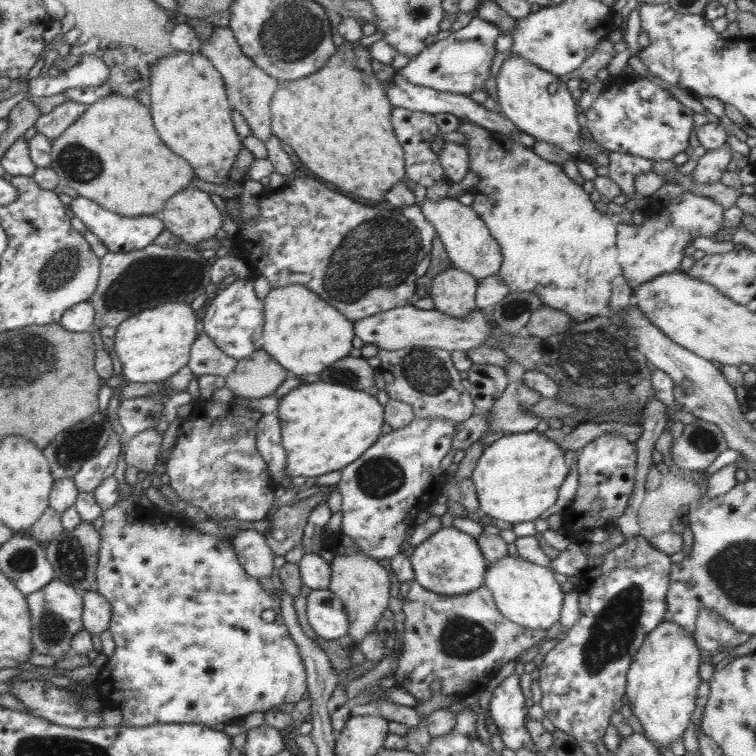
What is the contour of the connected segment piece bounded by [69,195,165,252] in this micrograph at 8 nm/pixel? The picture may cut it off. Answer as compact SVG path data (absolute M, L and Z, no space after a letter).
M78 195L69 204L75 216L80 218L86 228L96 234L96 238L106 246L110 252L130 252L140 250L153 243L153 240L165 229L160 216L122 216L116 212L110 212L96 204L93 200Z

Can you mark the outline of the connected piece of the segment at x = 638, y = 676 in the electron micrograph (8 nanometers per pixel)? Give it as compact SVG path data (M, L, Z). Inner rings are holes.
M668 616L644 639L642 647L634 655L632 663L627 672L627 685L625 688L626 696L630 701L630 708L633 715L639 718L640 724L644 729L644 736L659 746L670 747L675 740L680 740L685 734L685 730L691 725L690 717L696 708L696 692L700 686L700 667L701 650L696 645L693 635L683 630Z

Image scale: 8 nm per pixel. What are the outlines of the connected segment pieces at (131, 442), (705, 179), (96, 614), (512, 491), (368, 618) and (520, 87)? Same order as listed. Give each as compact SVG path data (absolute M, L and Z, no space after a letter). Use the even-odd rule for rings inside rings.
M156 427L137 432L133 437L127 438L126 443L124 460L127 466L147 473L153 472L162 444L162 435L156 431Z
M724 143L716 150L707 151L699 158L698 165L691 174L694 184L702 186L702 184L721 182L722 174L727 170L730 160L734 157L728 143Z
M96 590L84 591L83 598L83 628L91 635L102 634L109 629L111 621L111 606L104 596Z
M536 430L507 434L485 447L471 474L480 512L512 525L535 522L558 500L559 488L569 473L564 454L555 441Z
M355 552L352 556L336 555L330 566L331 578L328 589L342 601L349 620L348 636L353 638L354 647L357 647L369 632L375 630L376 622L382 618L382 613L388 608L390 578L384 566L362 552Z
M509 57L504 60L496 78L497 96L504 117L536 141L554 144L560 150L570 153L571 158L578 160L581 157L582 127L577 121L580 108L566 86L567 84L554 74L538 69L522 57Z

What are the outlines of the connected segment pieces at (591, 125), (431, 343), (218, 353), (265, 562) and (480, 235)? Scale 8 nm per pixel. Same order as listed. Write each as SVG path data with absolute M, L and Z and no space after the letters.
M640 76L636 80L627 80L626 86L603 85L601 94L590 106L590 110L584 114L586 128L592 134L593 139L601 146L612 152L641 156L650 160L672 160L673 156L684 152L689 145L689 136L692 128L695 128L693 111L675 101L670 92L662 87L654 85L648 78Z
M411 304L378 312L374 316L362 317L362 320L353 322L353 329L364 344L375 344L378 349L382 350L427 346L428 348L442 348L448 352L467 351L486 345L485 340L492 332L492 325L486 321L486 316L484 310L477 309L466 317L456 318L435 309L420 310Z
M205 333L197 336L192 343L187 367L194 375L215 374L228 376L236 366L237 360L224 354L214 341Z
M242 530L236 534L231 544L238 563L248 573L248 576L259 580L264 577L272 577L275 555L268 547L268 539L256 530Z
M426 196L421 210L426 220L434 226L435 234L442 240L453 266L472 275L476 280L484 280L487 276L497 274L503 263L501 248L470 205L460 203L458 198L446 196L440 200L430 200Z

